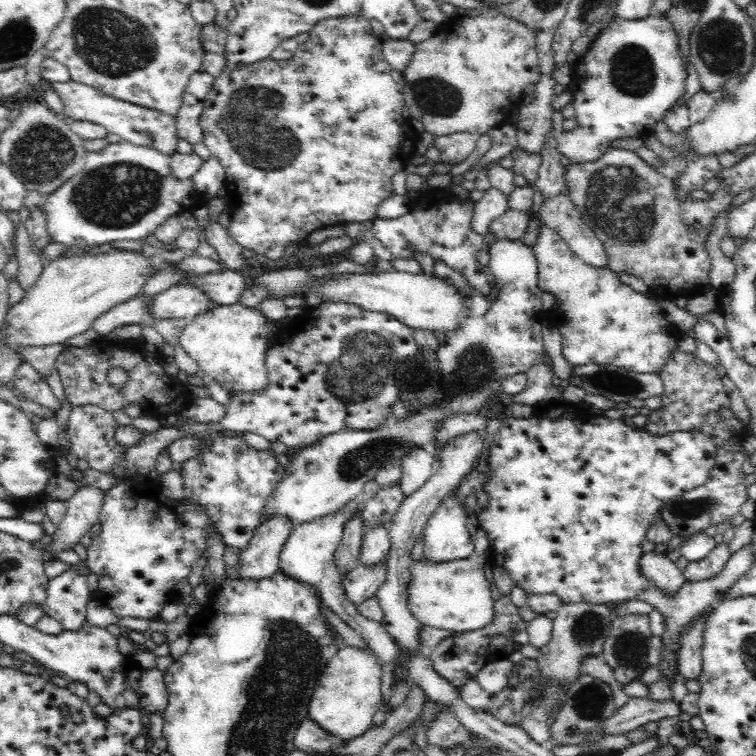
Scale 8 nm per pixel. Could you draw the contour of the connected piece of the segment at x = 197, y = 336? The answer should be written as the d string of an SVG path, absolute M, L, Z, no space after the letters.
M240 303L217 305L196 315L180 333L179 342L200 366L200 371L205 372L206 379L216 381L231 395L242 392L247 398L251 393L261 392L268 384L266 321L267 318L255 307L245 307Z

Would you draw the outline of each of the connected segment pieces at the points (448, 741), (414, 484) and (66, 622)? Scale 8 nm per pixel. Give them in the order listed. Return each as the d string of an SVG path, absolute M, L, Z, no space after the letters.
M449 710L436 712L428 727L428 743L443 750L453 745L467 745L471 738L471 733Z
M420 447L409 448L409 453L401 458L400 492L405 497L416 492L435 472L435 455Z
M68 568L59 576L48 580L46 599L42 604L42 609L47 616L54 618L61 625L63 631L77 632L80 628L84 628L84 624L87 623L87 603L91 599L86 577Z

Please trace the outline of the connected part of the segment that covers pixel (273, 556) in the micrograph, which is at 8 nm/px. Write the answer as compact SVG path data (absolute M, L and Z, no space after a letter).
M281 514L264 517L251 542L240 553L240 566L230 574L237 578L260 580L278 572L281 550L295 526Z

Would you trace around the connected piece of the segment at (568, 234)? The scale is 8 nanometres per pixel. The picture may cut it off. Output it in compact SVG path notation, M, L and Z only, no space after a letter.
M566 189L558 194L558 198L544 201L539 216L585 264L608 269L608 256L603 244L594 236L591 228L582 223L582 217L570 201Z

